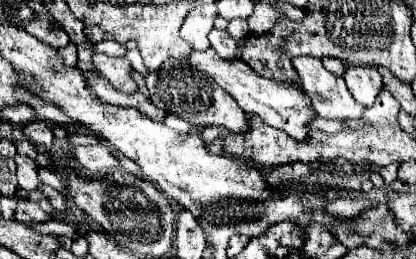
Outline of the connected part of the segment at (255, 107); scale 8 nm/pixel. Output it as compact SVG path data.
M206 49L206 51L192 51L188 55L188 63L192 67L196 67L198 71L206 73L208 77L212 77L222 89L226 89L234 101L238 103L238 107L244 113L254 113L260 119L266 121L266 125L274 127L274 129L282 129L286 131L290 137L294 139L304 139L306 137L306 123L310 119L314 119L312 109L306 105L302 91L296 85L282 85L278 81L266 79L262 75L258 75L252 67L248 67L244 61L234 59L234 61L222 61L222 57L218 57L214 53L214 49Z

